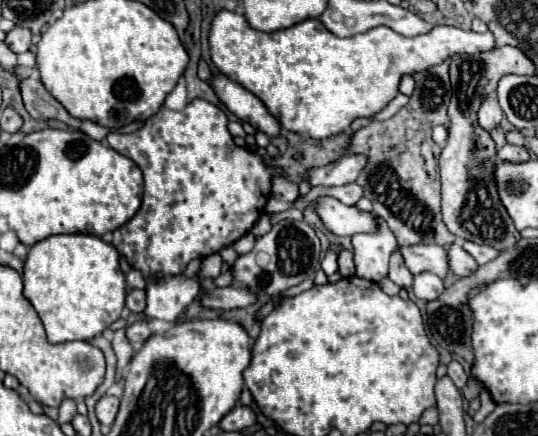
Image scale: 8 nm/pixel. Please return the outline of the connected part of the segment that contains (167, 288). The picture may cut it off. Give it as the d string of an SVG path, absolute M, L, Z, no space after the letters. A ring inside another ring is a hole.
M184 275L178 277L164 277L164 283L150 283L146 287L146 309L144 315L170 321L174 323L176 317L198 297L200 283L196 279L186 279Z

